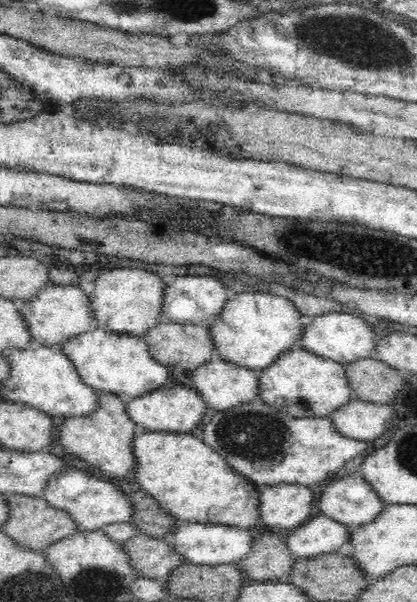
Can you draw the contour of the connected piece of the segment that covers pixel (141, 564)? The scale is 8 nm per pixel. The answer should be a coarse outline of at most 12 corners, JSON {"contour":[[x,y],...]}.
{"contour":[[166,538],[121,543],[138,577],[164,581],[182,565]]}

